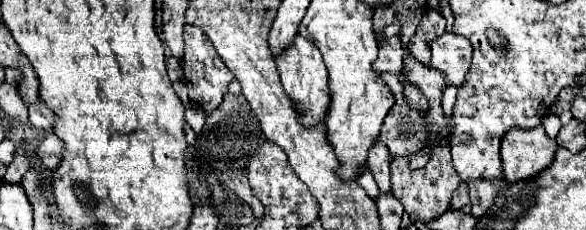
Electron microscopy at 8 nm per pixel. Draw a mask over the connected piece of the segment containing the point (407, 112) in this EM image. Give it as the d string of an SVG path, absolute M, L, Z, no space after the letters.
M380 73L380 77L396 97L394 109L390 109L382 125L380 141L388 147L392 157L410 157L414 151L420 151L426 145L426 137L430 135L428 123L424 113L414 109L404 99L402 91L406 77L390 77L388 73Z

